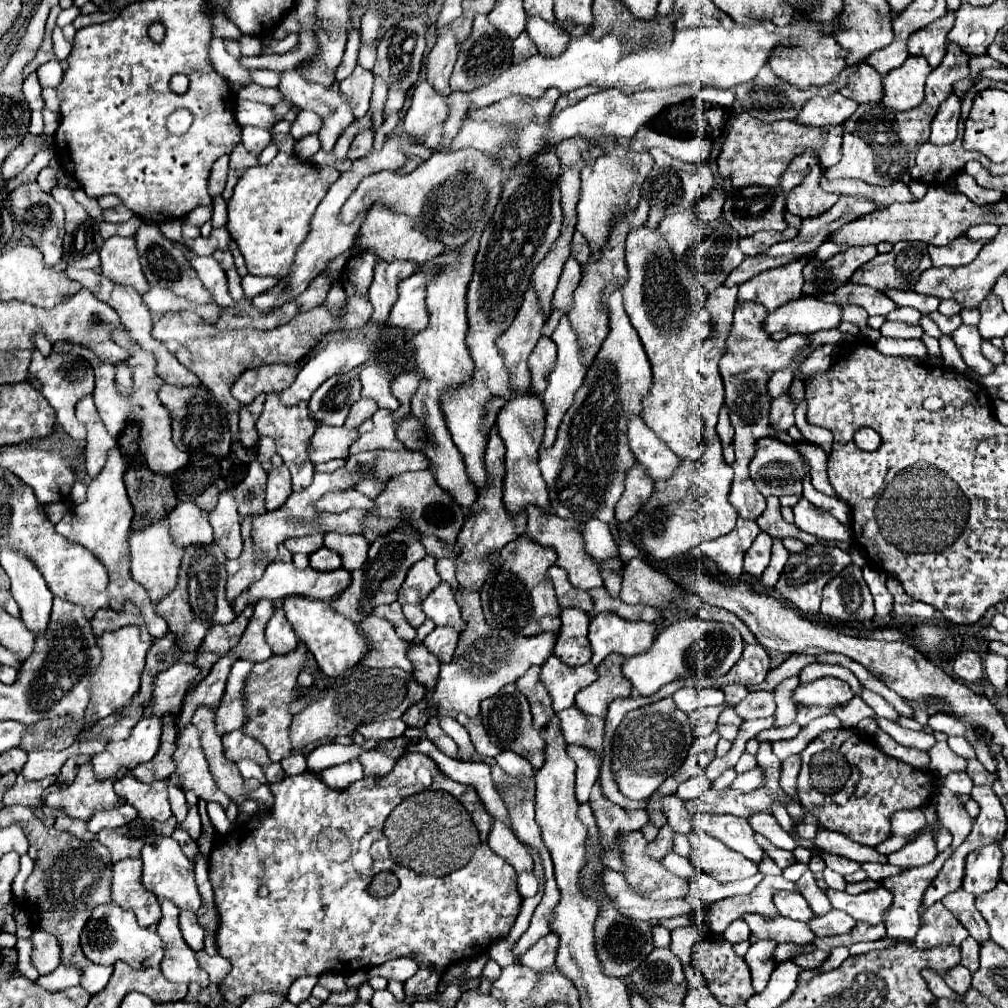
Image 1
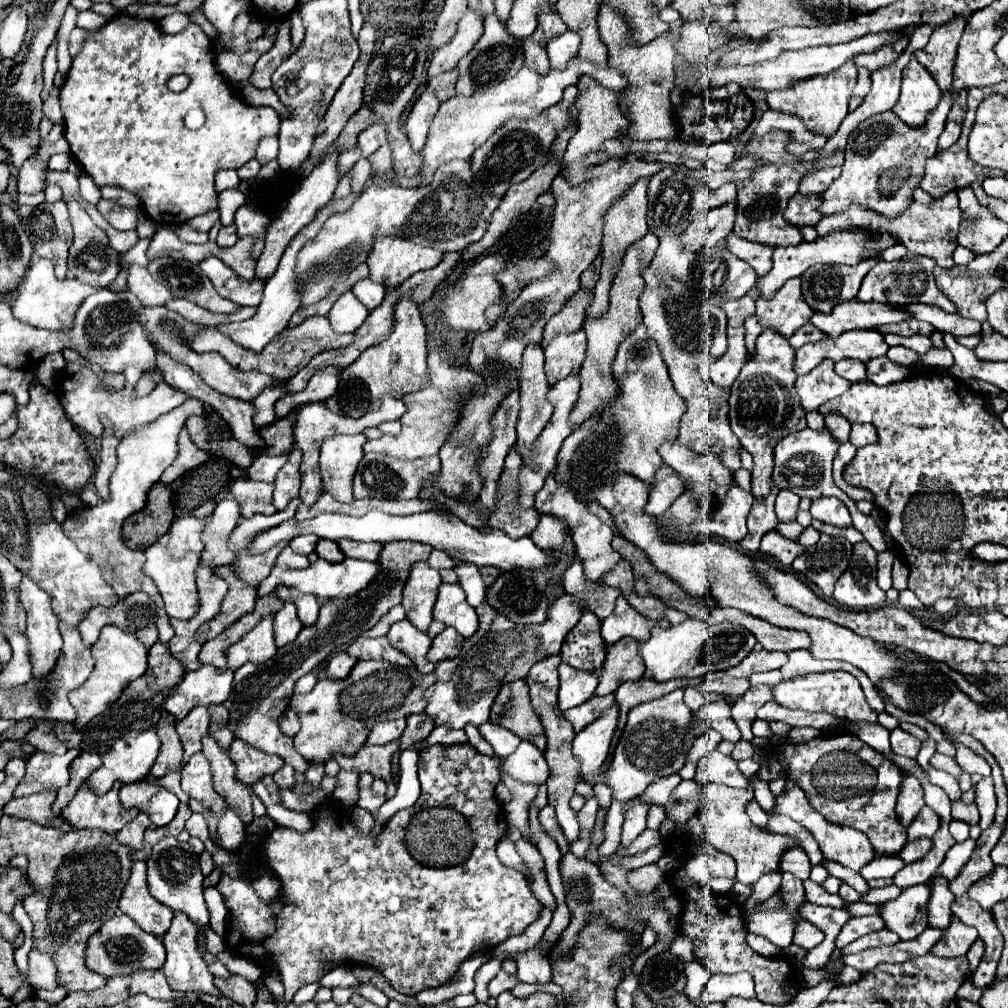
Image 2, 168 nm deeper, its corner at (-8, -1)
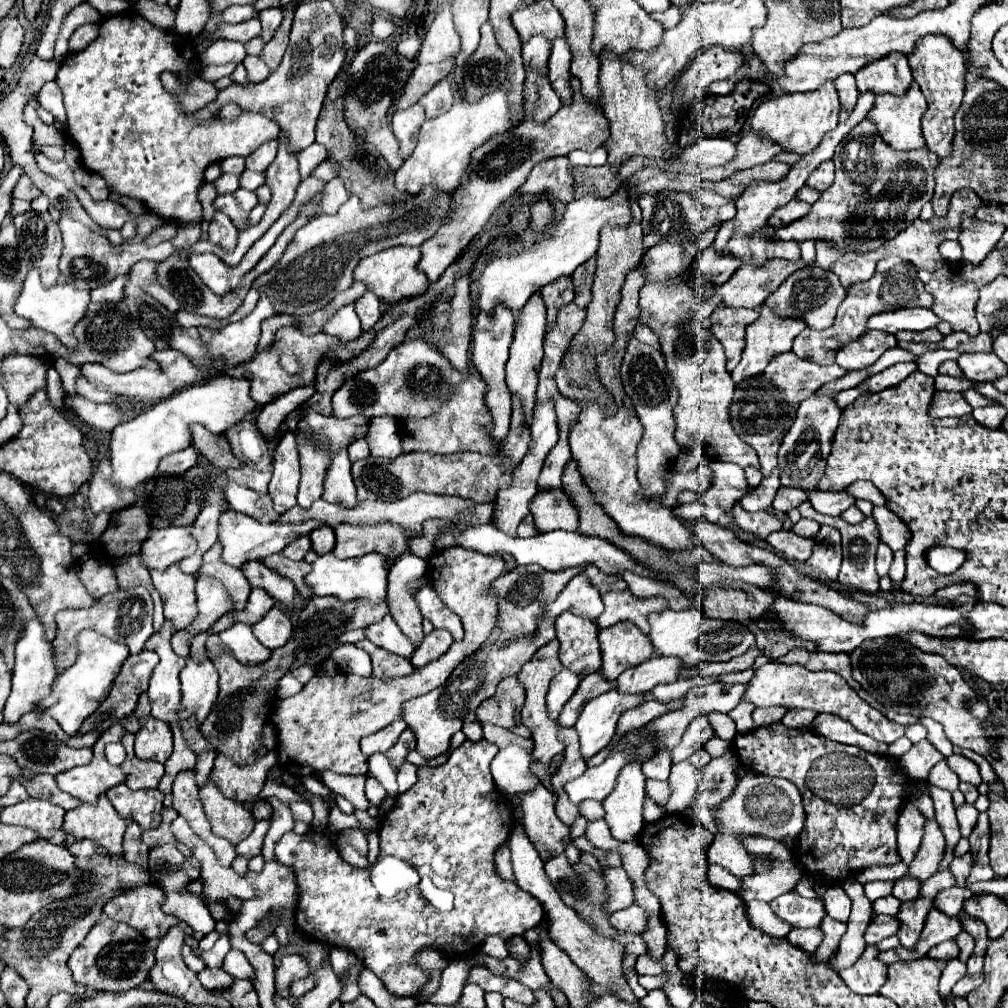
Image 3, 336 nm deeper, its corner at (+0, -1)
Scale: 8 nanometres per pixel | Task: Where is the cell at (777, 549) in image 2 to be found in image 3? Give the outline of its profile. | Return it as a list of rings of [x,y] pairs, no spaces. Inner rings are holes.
[[[781,530],[781,532],[773,532],[765,538],[765,542],[781,556],[785,556],[787,560],[793,562],[805,562],[811,556],[811,548],[813,548],[813,538],[803,538],[793,534],[791,530]]]

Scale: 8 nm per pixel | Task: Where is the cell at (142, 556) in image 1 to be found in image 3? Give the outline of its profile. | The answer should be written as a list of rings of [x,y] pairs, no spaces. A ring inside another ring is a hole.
[[[179,564],[169,566],[167,570],[149,570],[153,586],[161,594],[165,618],[173,622],[177,630],[191,624],[191,620],[197,616],[195,606],[195,576],[183,574],[179,570]]]

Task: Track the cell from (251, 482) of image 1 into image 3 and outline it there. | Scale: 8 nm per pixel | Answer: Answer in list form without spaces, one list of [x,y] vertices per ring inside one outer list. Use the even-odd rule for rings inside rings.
[[[231,480],[225,484],[223,494],[225,494],[231,510],[247,514],[263,524],[279,520],[279,514],[273,510],[273,502],[271,502],[269,494],[261,494],[251,488],[243,488],[241,484],[231,482]]]

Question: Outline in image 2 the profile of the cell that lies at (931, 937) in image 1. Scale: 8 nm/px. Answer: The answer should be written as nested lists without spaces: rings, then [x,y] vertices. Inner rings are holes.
[[[953,916],[953,924],[945,930],[945,936],[931,948],[935,956],[965,956],[969,946],[977,940],[977,930],[971,926],[965,926]]]

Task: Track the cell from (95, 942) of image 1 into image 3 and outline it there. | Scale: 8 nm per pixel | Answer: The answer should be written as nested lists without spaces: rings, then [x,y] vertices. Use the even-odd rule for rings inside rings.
[[[105,918],[91,928],[87,938],[75,948],[67,964],[79,984],[105,992],[125,992],[147,980],[155,964],[155,952],[141,932],[125,922]]]

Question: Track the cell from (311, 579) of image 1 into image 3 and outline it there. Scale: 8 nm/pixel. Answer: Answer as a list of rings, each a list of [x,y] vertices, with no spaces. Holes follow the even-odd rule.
[[[333,552],[319,556],[311,564],[311,572],[305,576],[305,582],[311,586],[315,596],[335,596],[343,602],[355,600],[355,598],[367,598],[369,602],[379,602],[385,596],[387,590],[387,568],[385,568],[385,556],[381,554],[369,554],[361,558],[347,558],[339,560],[333,556]]]

